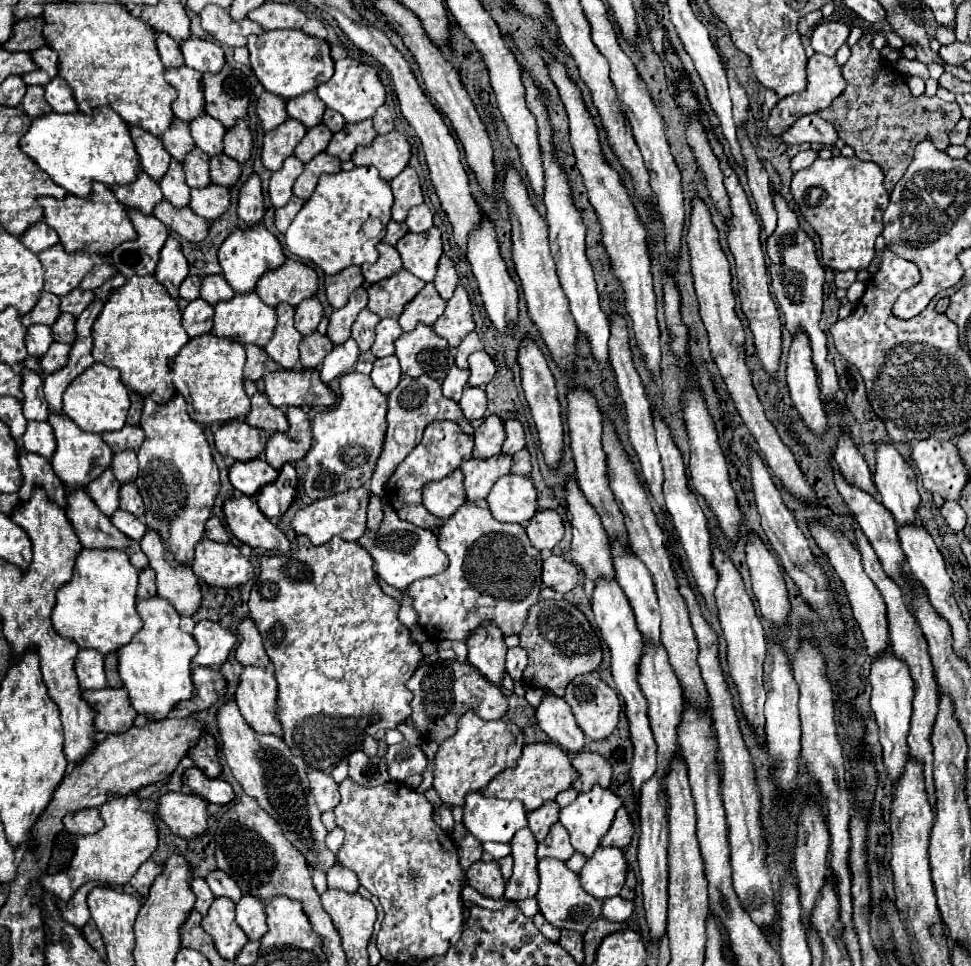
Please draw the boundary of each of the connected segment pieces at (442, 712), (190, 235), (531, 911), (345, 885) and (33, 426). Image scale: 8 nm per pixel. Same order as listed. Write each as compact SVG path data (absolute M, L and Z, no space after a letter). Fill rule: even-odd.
M456 660L422 662L406 686L414 694L410 702L412 716L406 720L406 724L416 728L424 740L436 744L442 744L456 732L456 722L466 710L474 710L484 720L498 720L508 710L508 700L498 686L484 678L484 674L480 674L476 668L462 662L456 664Z
M168 200L156 204L154 216L162 220L170 230L178 232L182 238L190 242L200 242L204 240L204 234L208 234L208 220L192 212L190 206L176 208Z
M526 898L526 900L518 900L516 906L520 908L520 912L528 918L532 918L536 912L538 912L538 906L536 906L536 900L534 898Z
M334 862L334 866L328 868L328 886L336 886L336 888L342 888L348 892L356 892L358 890L358 878L350 868L342 866L340 862Z
M30 420L26 426L26 432L22 436L22 446L28 452L36 452L44 458L52 458L54 450L56 450L56 440L52 434L52 426L48 422L38 422L38 420Z

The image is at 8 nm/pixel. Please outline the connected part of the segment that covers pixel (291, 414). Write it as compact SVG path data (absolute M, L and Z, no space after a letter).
M296 406L286 408L286 418L288 418L288 432L272 432L268 442L266 442L266 462L280 470L284 462L296 462L300 460L310 444L312 444L312 430L310 430L310 420L308 414L302 412Z

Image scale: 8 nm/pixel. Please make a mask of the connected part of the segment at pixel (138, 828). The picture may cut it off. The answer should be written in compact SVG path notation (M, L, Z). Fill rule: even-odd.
M134 794L110 798L110 802L100 808L100 816L104 820L104 828L98 830L92 836L78 836L76 850L74 850L70 864L56 874L44 874L40 878L40 886L46 892L60 898L60 900L56 900L60 916L78 930L84 928L84 922L90 920L90 910L88 910L88 904L86 904L88 892L96 884L110 884L110 886L122 888L136 874L138 866L144 860L148 860L150 854L158 846L154 816L140 808L140 800ZM88 882L96 882L96 884L88 884ZM80 886L82 886L82 890L76 892Z

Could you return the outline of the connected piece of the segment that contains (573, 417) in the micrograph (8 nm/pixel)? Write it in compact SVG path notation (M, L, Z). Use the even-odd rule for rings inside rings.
M572 390L568 394L568 428L570 428L570 448L572 448L574 462L576 462L576 482L582 490L582 494L586 496L586 500L594 506L596 514L600 516L608 538L620 542L622 546L628 546L624 518L622 518L622 512L610 490L608 456L602 448L602 416L598 412L596 400L586 390Z

